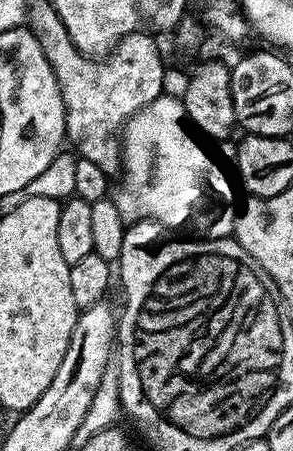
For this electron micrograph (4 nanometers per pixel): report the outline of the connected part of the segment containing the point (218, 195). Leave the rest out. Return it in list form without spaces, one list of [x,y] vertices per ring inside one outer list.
[[[179,95],[159,96],[132,115],[124,127],[123,142],[124,173],[119,177],[120,189],[114,192],[114,199],[124,221],[157,220],[170,230],[193,228],[197,237],[209,240],[233,235],[238,211],[237,181],[230,168],[228,173],[227,166],[190,127]]]

